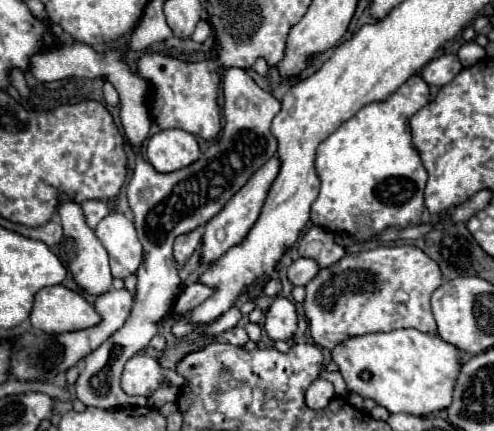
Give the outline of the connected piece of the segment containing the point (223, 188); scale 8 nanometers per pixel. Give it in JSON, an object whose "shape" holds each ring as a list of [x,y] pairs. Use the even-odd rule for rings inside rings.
{"shape":[[[235,67],[225,71],[223,97],[225,127],[201,155],[201,159],[173,173],[159,173],[143,155],[137,157],[137,167],[127,185],[135,229],[139,229],[139,241],[143,245],[143,263],[137,273],[137,295],[125,325],[85,359],[85,367],[77,377],[75,389],[77,399],[87,407],[125,409],[133,405],[143,407],[147,403],[145,397],[131,397],[121,389],[121,375],[125,363],[143,347],[147,347],[151,337],[157,333],[157,325],[169,313],[177,293],[181,291],[181,279],[177,275],[177,263],[173,259],[175,239],[211,221],[225,207],[225,203],[253,177],[253,173],[277,155],[277,139],[271,133],[271,119],[277,115],[277,99],[269,91],[261,89],[247,75],[247,71]],[[239,97],[247,101],[245,107],[237,105]]]}

